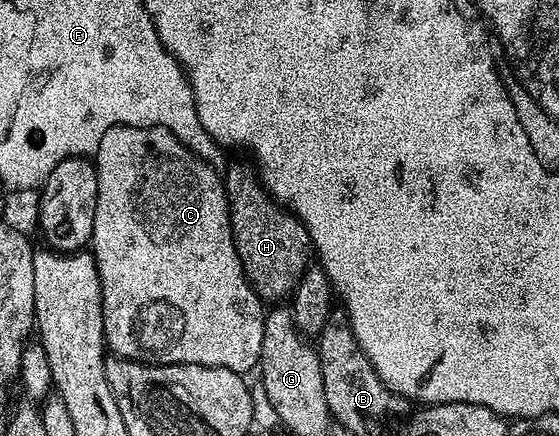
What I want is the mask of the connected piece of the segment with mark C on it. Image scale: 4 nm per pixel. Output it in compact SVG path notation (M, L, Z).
M115 125L101 139L99 149L93 155L93 164L97 171L97 211L93 219L93 235L91 236L90 252L95 255L99 282L101 283L101 295L103 296L103 339L106 348L116 357L123 357L126 361L142 361L145 365L212 365L213 367L225 367L234 373L250 374L259 364L261 355L261 339L263 338L263 318L265 316L264 302L253 291L253 287L247 282L245 271L241 267L241 259L237 255L237 247L233 243L233 231L231 230L231 207L227 203L227 186L224 178L215 174L215 169L207 161L198 157L194 148L182 145L168 129L159 125Z

